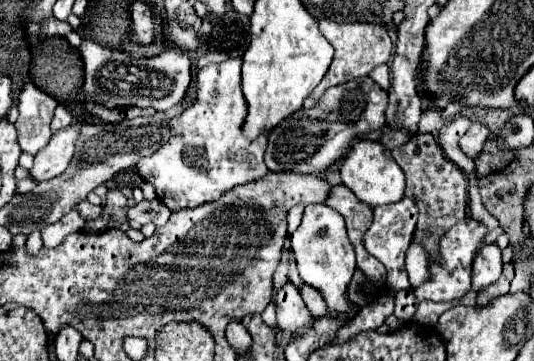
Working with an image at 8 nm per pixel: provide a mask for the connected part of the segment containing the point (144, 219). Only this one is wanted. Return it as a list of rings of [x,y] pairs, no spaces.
[[[159,198],[151,200],[151,202],[143,200],[143,202],[139,202],[127,210],[127,216],[131,220],[137,220],[139,224],[151,222],[155,226],[163,226],[169,220],[169,214],[171,214],[171,210]]]

